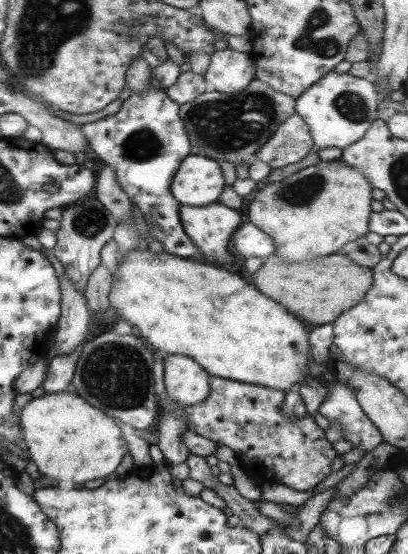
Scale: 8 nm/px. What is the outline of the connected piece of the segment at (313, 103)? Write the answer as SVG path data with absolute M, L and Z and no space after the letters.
M331 70L294 100L293 110L308 126L313 145L318 149L342 150L359 141L376 119L377 96L371 81L366 78L357 78L348 73L338 74Z

